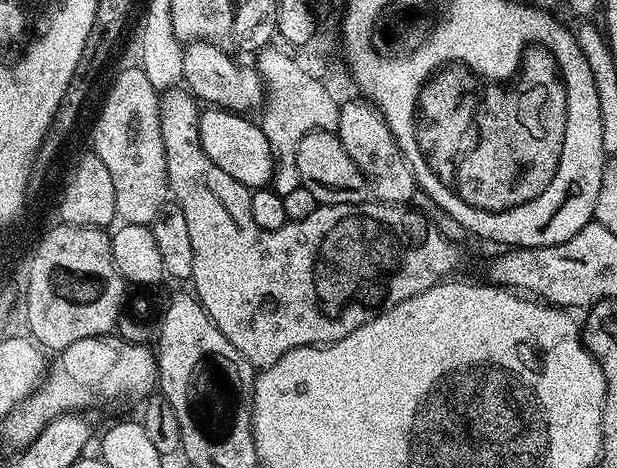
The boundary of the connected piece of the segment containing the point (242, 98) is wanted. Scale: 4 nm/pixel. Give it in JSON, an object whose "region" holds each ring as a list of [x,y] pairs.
{"region":[[[205,40],[194,42],[191,46],[187,45],[183,49],[182,82],[184,83],[185,89],[189,90],[198,99],[199,103],[209,104],[214,108],[233,110],[235,114],[243,116],[249,115],[251,113],[249,110],[255,110],[255,112],[261,111],[268,98],[266,83],[263,82],[253,65],[241,66],[232,55],[225,54],[222,49],[223,47],[221,45]]]}

